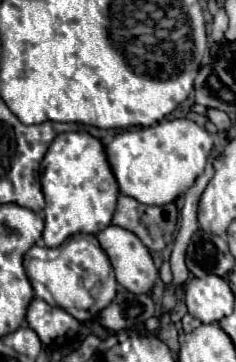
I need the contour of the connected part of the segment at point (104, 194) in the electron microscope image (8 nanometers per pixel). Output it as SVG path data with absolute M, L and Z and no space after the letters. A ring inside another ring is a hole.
M63 132L51 142L41 162L41 188L47 202L43 240L49 248L57 248L73 234L99 234L111 224L119 186L107 164L103 144L91 134Z

